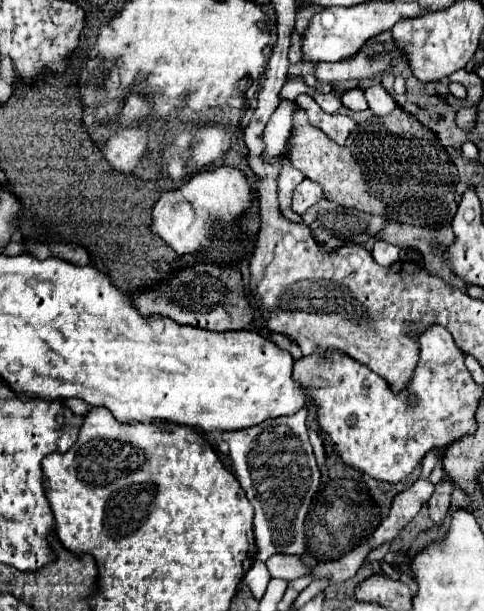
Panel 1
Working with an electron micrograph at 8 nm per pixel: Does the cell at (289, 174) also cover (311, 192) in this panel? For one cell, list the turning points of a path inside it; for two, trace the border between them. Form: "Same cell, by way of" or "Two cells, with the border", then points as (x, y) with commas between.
Two cells, with the border (298, 214), (291, 209), (293, 191), (297, 188), (297, 185), (299, 185), (299, 183), (301, 183), (301, 181), (303, 181), (303, 179), (306, 178)

